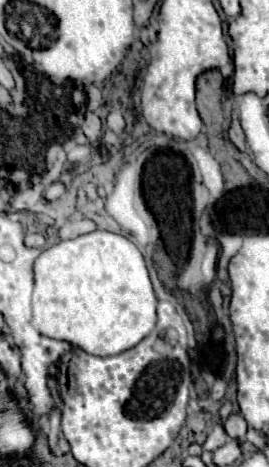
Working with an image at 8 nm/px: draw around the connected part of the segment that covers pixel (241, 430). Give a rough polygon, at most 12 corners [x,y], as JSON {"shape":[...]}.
{"shape":[[241,414],[225,420],[229,438],[243,440],[247,422]]}

